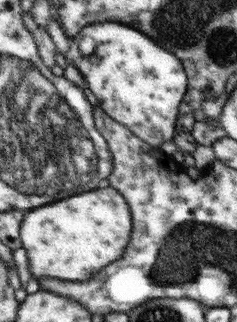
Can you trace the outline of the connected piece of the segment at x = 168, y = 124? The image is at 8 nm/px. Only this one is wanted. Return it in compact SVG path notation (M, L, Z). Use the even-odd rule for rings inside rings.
M94 23L69 40L65 58L81 71L91 91L99 97L101 107L115 121L127 125L156 150L161 143L173 141L177 135L179 107L189 87L184 63L173 53L159 47L153 39L133 27ZM87 47L95 47L95 51L85 55Z

